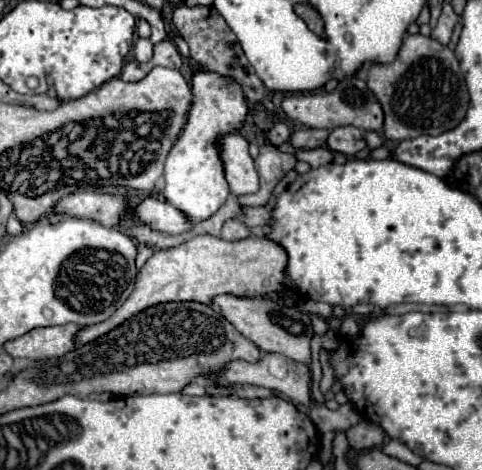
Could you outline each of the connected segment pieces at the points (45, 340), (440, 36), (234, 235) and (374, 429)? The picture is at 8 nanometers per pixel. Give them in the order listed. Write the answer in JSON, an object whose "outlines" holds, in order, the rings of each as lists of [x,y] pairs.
{"outlines":[[[[67,323],[57,327],[37,327],[23,337],[17,337],[5,343],[5,351],[11,357],[27,357],[27,359],[47,359],[61,357],[77,347],[75,335],[81,331],[81,325]]],[[[445,3],[445,5],[443,5],[443,11],[441,11],[441,17],[439,17],[439,21],[437,21],[437,27],[433,29],[431,37],[437,39],[439,43],[447,45],[447,43],[449,43],[449,37],[451,37],[451,33],[453,33],[453,27],[457,25],[457,21],[459,21],[459,15],[453,11],[451,3]]],[[[237,219],[225,221],[223,231],[221,231],[221,239],[225,239],[225,241],[241,241],[241,239],[247,239],[247,237],[249,237],[249,229],[241,221],[237,221]]],[[[361,421],[359,425],[355,425],[347,431],[347,439],[355,451],[367,451],[373,447],[379,447],[385,439],[385,433],[377,423]]]]}

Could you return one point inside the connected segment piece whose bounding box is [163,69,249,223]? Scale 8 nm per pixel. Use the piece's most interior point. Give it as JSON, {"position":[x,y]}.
{"position":[195,183]}

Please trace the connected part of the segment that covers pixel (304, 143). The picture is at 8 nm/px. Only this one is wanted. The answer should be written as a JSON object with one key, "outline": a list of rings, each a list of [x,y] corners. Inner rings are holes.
{"outline":[[[299,129],[299,131],[295,131],[291,135],[289,143],[295,149],[303,149],[303,147],[323,147],[327,135],[329,135],[327,129]]]}

